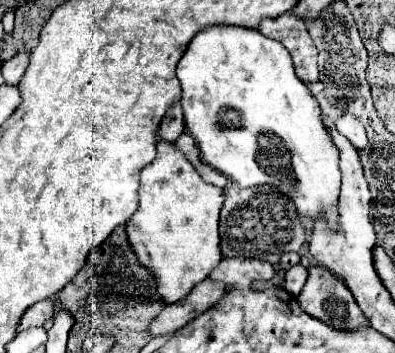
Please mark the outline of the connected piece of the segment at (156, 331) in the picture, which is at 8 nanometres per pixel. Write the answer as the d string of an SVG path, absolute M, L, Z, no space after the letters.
M207 279L201 281L185 299L173 305L165 305L163 311L147 327L147 333L151 337L161 337L181 329L185 323L201 315L209 305L215 305L215 301L221 299L221 293L223 293L223 285L211 283Z

